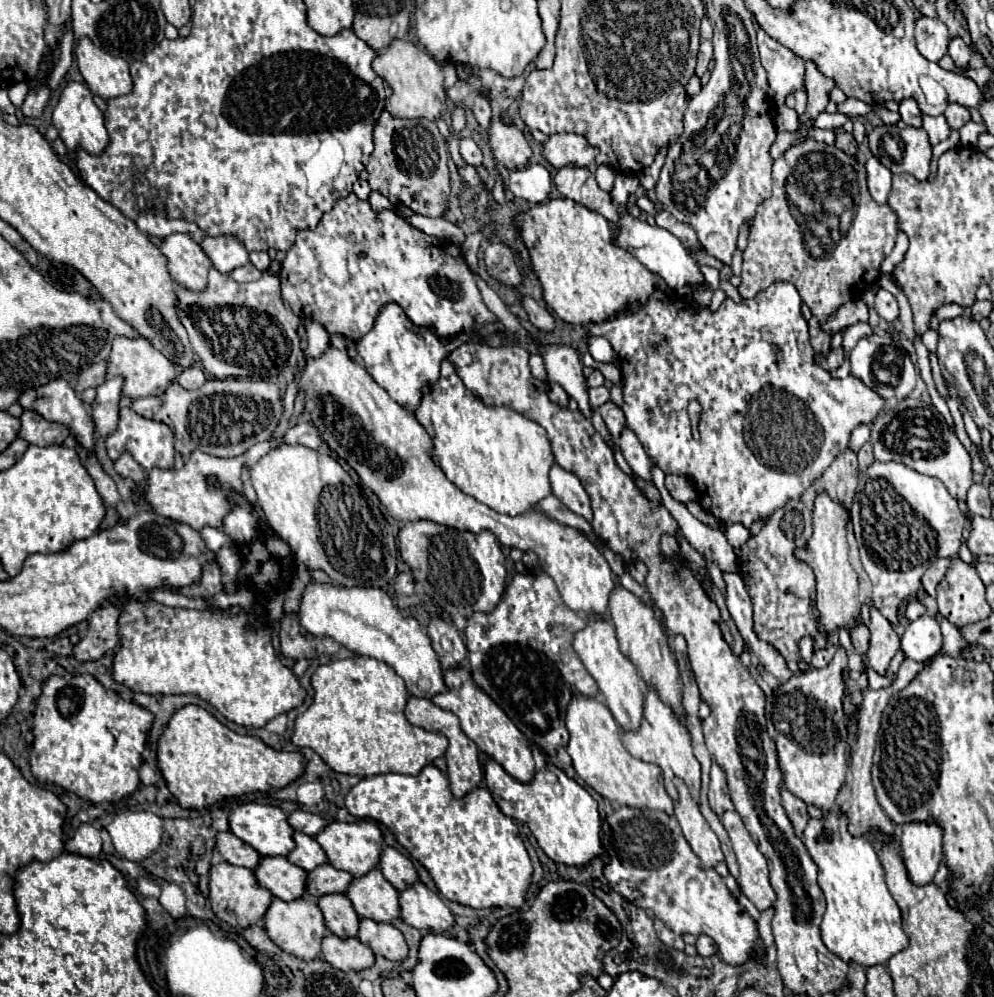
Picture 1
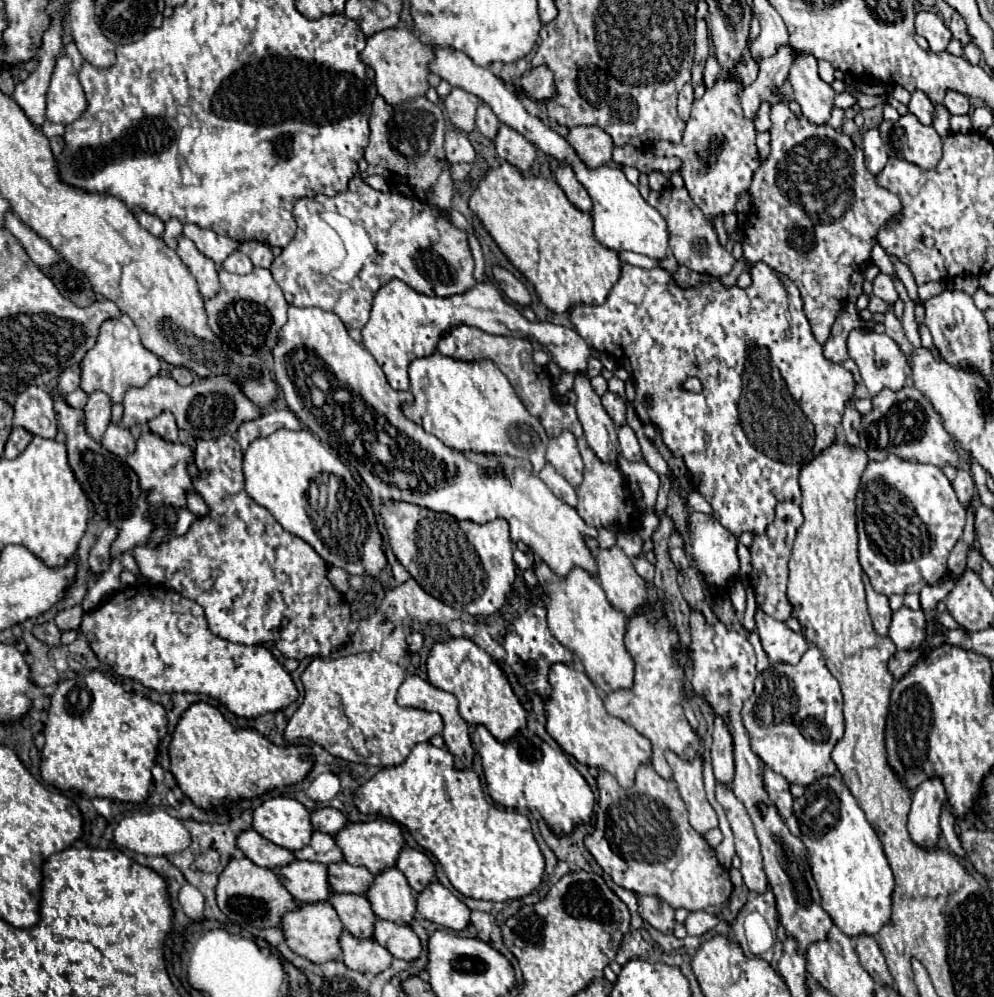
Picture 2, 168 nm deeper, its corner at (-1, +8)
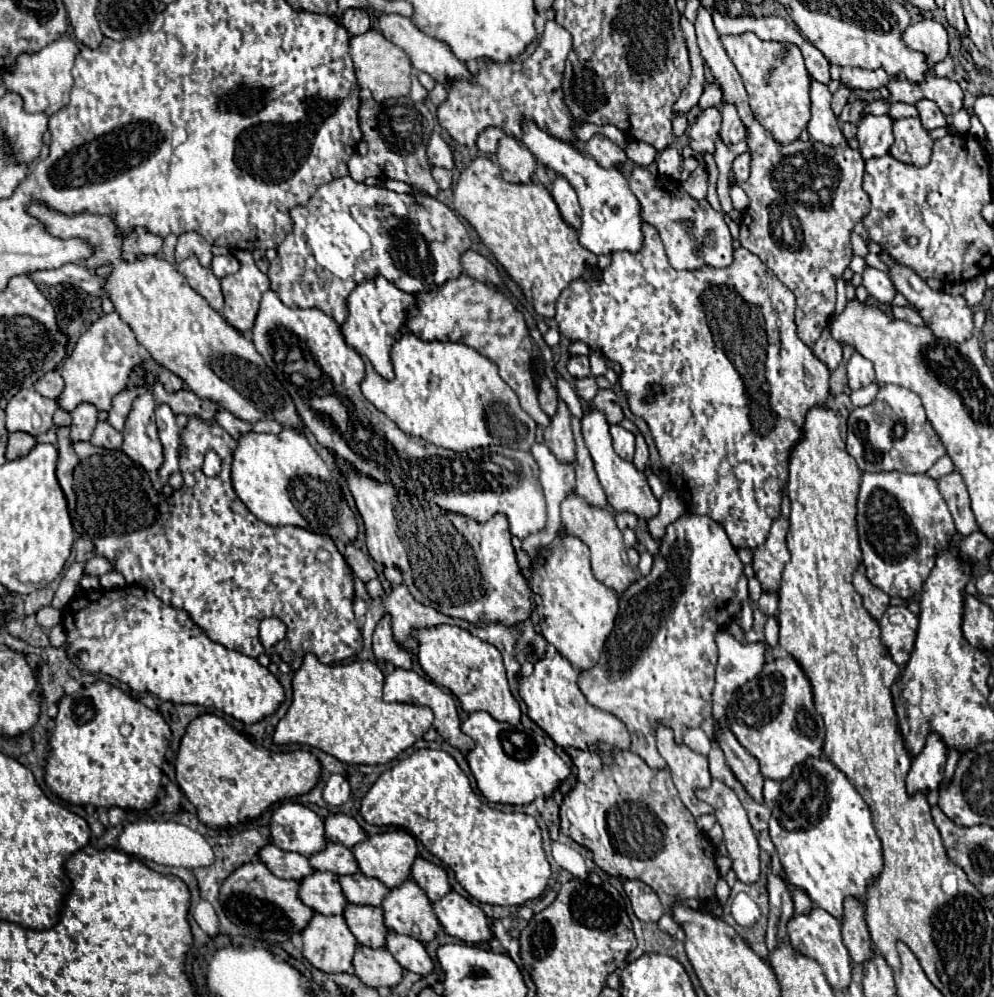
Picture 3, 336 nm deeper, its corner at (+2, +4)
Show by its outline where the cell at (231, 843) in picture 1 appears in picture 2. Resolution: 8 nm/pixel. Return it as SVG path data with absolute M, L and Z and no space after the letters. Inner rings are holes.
M246 829L246 831L238 833L236 845L250 861L254 861L260 867L268 867L268 869L278 869L284 863L290 863L294 859L294 855L288 849L268 843L254 829Z

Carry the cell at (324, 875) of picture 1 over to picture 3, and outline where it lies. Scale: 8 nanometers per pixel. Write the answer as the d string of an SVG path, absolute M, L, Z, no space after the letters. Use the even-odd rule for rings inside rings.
M363 873L343 875L343 877L339 877L339 881L341 881L347 901L355 903L355 905L379 907L381 901L385 899L385 895L389 893L387 885L383 885L379 879L365 877Z

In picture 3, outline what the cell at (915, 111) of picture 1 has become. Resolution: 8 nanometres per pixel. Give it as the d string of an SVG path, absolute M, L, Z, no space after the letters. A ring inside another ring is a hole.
M923 99L917 103L917 109L919 109L919 117L921 117L921 123L927 131L931 129L937 129L937 127L945 127L947 125L947 119L945 115L941 115L941 111L937 111L937 105L929 99Z

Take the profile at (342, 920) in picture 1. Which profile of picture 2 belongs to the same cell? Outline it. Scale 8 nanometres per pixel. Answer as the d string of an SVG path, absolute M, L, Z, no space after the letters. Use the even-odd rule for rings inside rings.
M330 893L328 903L336 909L348 933L352 933L354 937L372 937L372 923L376 915L372 915L372 909L368 907L368 899L364 899L364 895Z

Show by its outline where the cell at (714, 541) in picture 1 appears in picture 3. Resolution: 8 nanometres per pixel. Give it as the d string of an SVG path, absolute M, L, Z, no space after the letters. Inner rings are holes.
M685 513L671 525L661 539L659 553L653 557L653 569L649 575L633 581L619 597L619 613L615 627L605 641L599 661L579 673L579 689L587 701L607 713L619 717L629 735L629 751L637 753L651 769L663 769L665 761L655 749L657 723L675 731L675 739L683 741L683 731L699 727L711 717L711 691L713 691L713 667L717 665L715 635L741 611L741 603L749 599L747 577L743 563L737 557L735 547L729 543L725 529L713 519L703 515Z

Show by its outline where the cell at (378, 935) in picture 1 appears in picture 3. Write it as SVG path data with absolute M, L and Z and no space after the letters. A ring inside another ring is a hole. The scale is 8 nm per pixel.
M389 931L387 935L387 945L389 953L401 963L403 969L419 973L419 975L429 975L433 971L433 961L425 951L425 945L409 935L399 935L395 931Z

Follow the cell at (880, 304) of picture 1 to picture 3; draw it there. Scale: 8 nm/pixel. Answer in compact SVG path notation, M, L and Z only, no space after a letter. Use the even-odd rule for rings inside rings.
M865 267L861 277L863 277L863 285L871 297L875 297L879 303L891 303L893 301L897 291L893 291L893 283L889 283L889 275L885 275L879 269Z

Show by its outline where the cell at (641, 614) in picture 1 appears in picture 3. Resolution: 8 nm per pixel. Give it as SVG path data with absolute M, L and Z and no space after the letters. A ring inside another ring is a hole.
M569 493L561 503L561 523L569 535L579 537L589 547L593 573L605 585L613 587L621 595L621 591L625 591L625 587L629 587L629 583L633 583L633 579L637 579L629 561L627 561L627 551L623 547L623 533L619 531L613 511L609 507L603 507L603 509L593 507L577 493Z

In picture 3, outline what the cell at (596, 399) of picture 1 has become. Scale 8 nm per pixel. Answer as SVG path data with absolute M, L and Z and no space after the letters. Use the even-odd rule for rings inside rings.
M589 375L589 377L583 377L583 379L577 379L575 381L575 391L577 391L577 395L581 397L581 399L585 399L585 401L591 401L593 399L593 395L597 393L597 383L595 383L595 377L593 375Z

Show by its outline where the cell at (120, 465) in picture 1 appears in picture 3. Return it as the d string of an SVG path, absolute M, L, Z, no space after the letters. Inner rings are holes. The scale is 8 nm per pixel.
M107 421L97 423L93 435L91 435L91 443L95 447L105 447L105 449L119 449L121 447L121 433L115 431L113 427L109 427Z

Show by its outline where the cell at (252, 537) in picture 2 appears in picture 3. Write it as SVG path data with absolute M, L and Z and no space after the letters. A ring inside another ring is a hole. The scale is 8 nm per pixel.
M197 415L189 417L189 423L181 431L181 445L185 447L185 453L179 455L183 487L173 491L173 497L157 493L143 467L129 459L121 449L107 451L93 447L91 443L75 445L69 441L69 427L59 427L57 439L57 481L65 493L73 529L81 539L89 539L95 545L97 555L115 563L115 571L123 573L129 585L145 587L153 591L165 605L187 611L189 617L209 635L209 639L247 657L267 653L259 641L259 623L265 617L279 617L287 625L287 635L283 641L271 647L271 655L281 655L281 659L293 671L301 667L303 655L307 653L317 655L325 665L339 663L361 653L363 637L353 615L353 575L343 555L335 549L335 541L329 535L303 527L271 527L259 521L241 503L231 485L235 439L223 427L207 423ZM207 451L215 451L223 461L223 469L217 477L207 477L201 471ZM321 547L331 551L333 567L331 561L321 563L315 559L315 553Z

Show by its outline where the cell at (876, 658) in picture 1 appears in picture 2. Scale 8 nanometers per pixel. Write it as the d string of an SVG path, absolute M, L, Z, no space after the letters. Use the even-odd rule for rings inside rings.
M864 575L864 585L866 585L866 599L868 599L868 611L874 623L874 629L878 635L888 635L888 627L892 623L892 609L888 605L888 597L880 595L872 589L870 581Z

